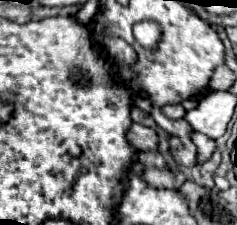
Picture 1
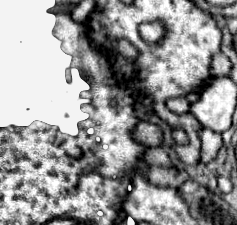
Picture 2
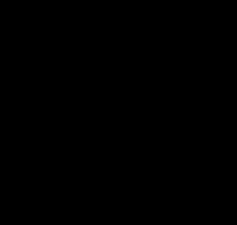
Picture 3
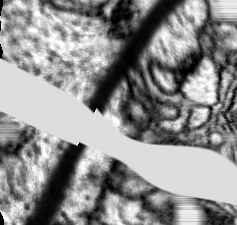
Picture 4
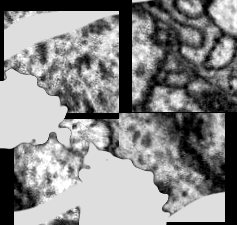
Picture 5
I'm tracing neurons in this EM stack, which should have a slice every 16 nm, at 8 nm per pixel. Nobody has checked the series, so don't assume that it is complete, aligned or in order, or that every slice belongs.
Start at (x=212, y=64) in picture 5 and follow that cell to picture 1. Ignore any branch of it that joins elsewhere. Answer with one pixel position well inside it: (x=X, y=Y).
(x=206, y=145)

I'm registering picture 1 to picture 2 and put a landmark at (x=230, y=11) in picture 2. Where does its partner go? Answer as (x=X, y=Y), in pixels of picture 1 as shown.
(x=230, y=22)

